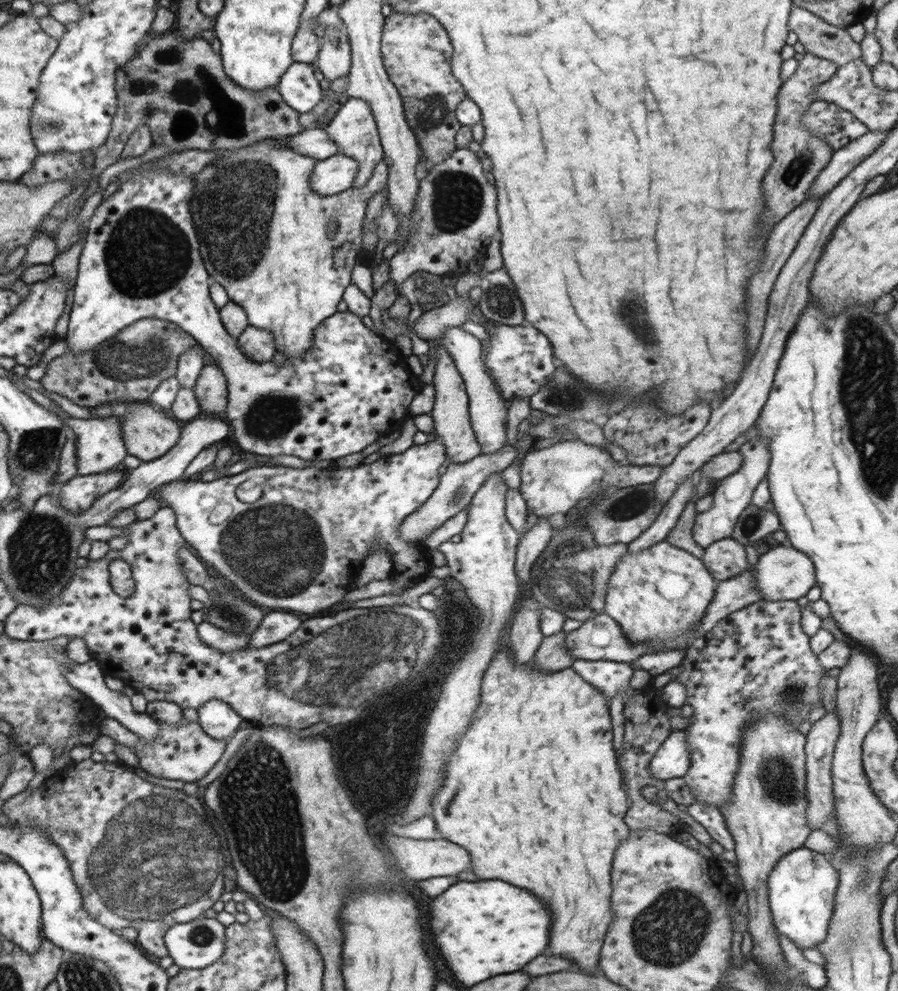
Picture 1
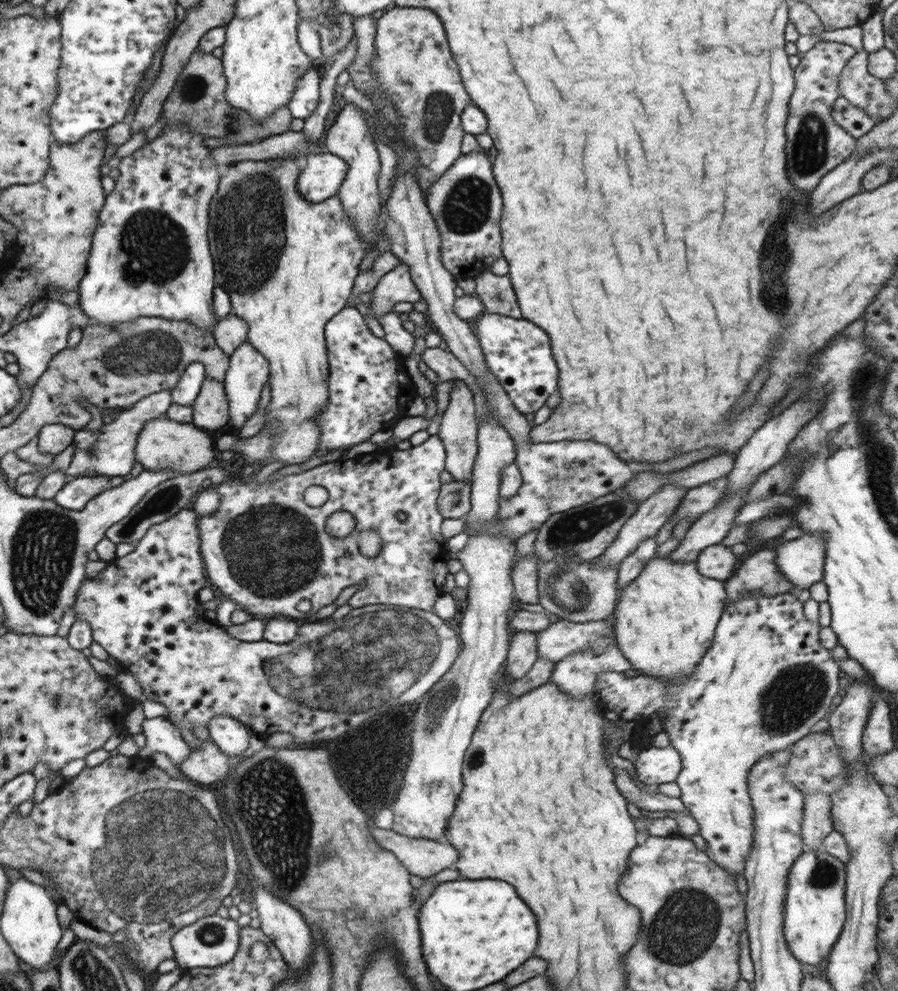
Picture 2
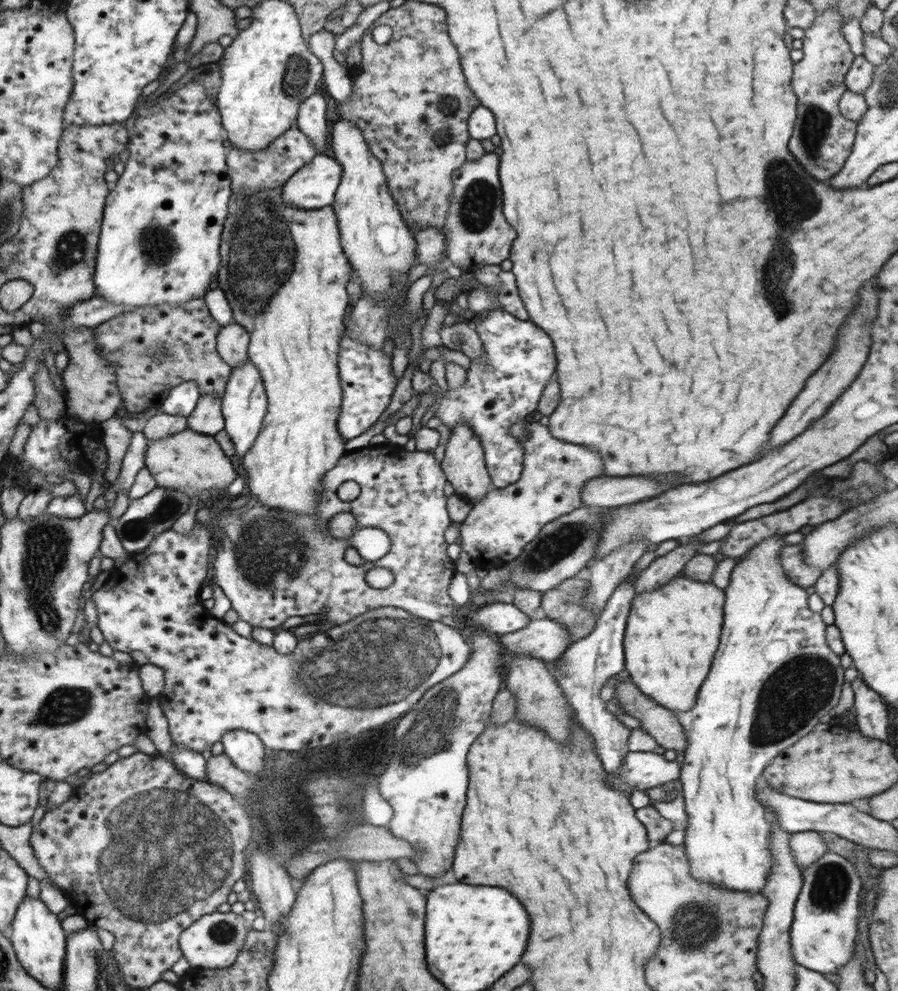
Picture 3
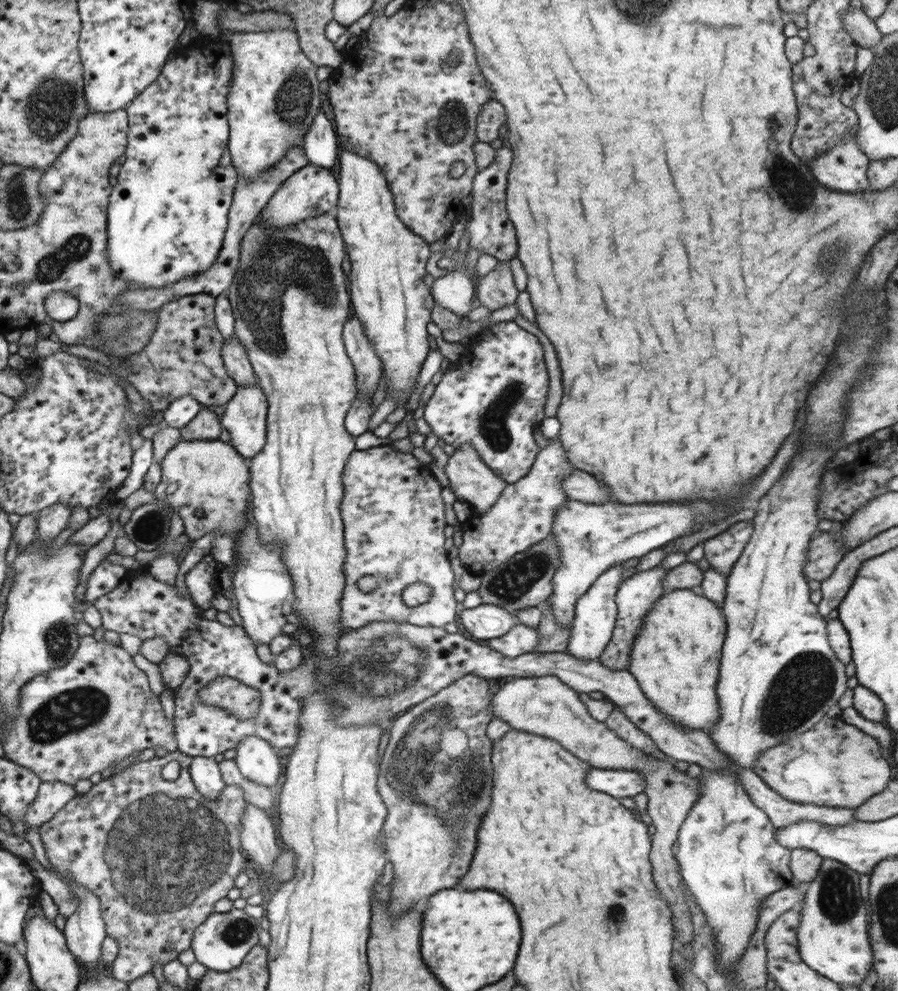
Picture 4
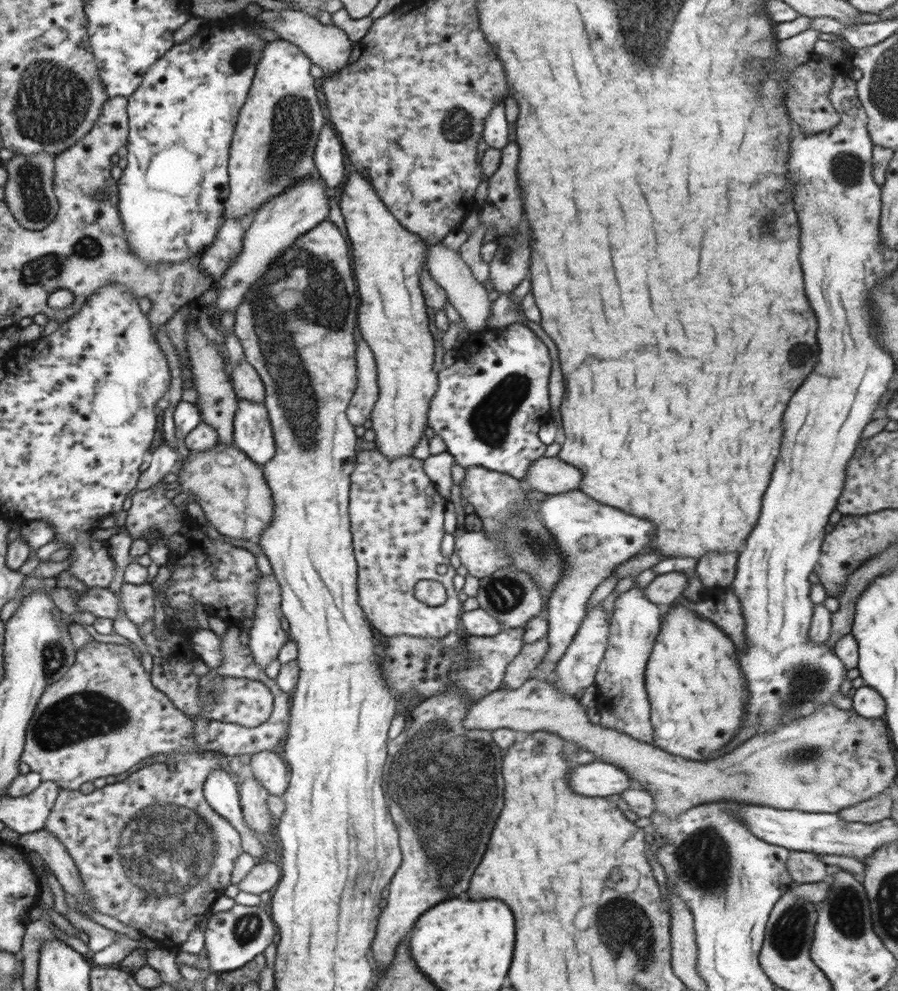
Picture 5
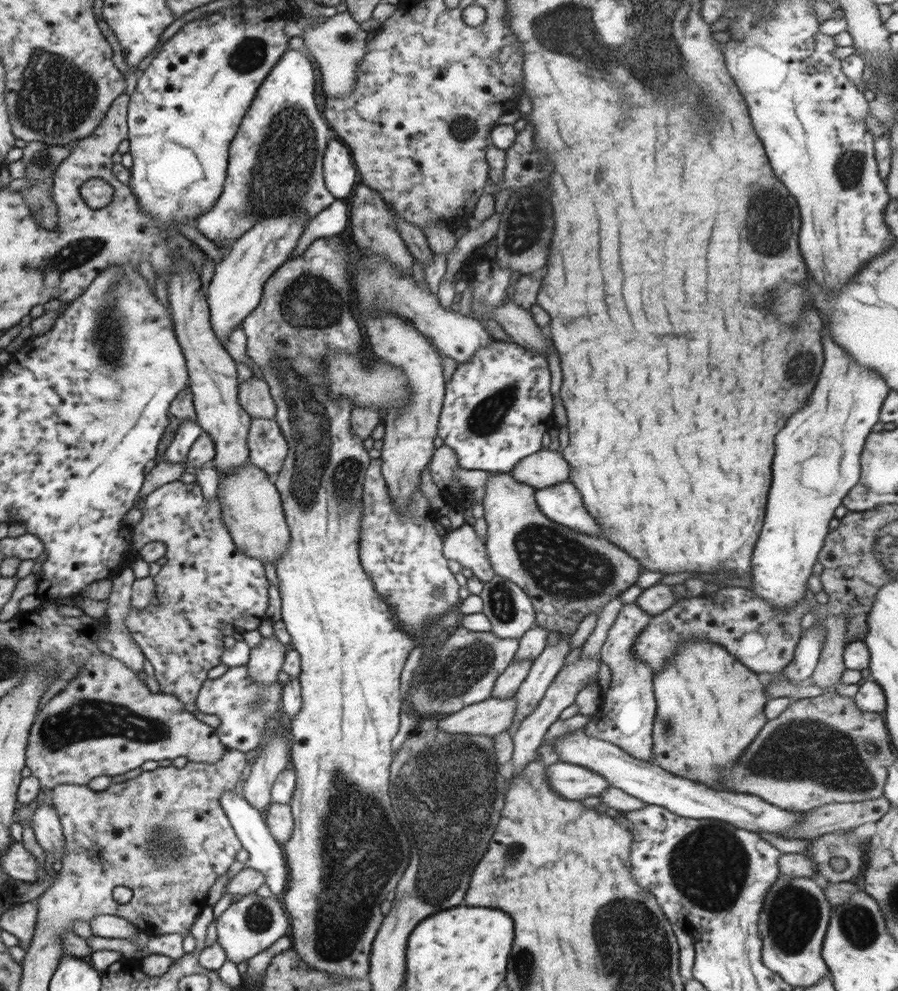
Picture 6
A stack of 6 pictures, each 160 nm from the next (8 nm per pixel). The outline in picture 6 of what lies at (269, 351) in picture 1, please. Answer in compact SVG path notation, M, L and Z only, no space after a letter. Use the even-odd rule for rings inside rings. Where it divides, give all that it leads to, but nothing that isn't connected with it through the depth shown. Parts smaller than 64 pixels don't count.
M253 418L249 422L250 463L275 479L288 456L288 443L275 419Z

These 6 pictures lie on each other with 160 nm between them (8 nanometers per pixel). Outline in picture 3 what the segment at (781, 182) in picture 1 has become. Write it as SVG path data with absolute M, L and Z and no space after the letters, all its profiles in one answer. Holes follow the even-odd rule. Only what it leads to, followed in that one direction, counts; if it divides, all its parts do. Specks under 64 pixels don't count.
M838 7L817 13L812 27L806 30L802 48L804 56L794 63L791 78L798 108L788 148L812 178L824 182L842 168L857 133L857 123L842 116L839 108L840 98L847 91L846 73L856 58L842 35L842 26L844 21Z

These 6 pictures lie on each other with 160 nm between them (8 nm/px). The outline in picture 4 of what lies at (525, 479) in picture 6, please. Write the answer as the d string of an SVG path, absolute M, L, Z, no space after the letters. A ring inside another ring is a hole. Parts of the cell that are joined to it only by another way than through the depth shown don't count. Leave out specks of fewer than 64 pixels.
M577 469L562 481L562 490L569 499L587 504L604 504L612 499L607 486L602 486L602 482L588 472Z

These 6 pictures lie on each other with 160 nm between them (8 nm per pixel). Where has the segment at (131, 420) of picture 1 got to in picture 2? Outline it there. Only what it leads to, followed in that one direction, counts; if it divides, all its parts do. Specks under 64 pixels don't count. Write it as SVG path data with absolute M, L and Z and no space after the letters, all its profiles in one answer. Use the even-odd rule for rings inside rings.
M162 416L143 424L142 430L138 433L135 458L146 470L173 470L176 475L184 475L208 469L212 461L219 459L219 453L211 432L204 431L192 423L182 424L180 421Z

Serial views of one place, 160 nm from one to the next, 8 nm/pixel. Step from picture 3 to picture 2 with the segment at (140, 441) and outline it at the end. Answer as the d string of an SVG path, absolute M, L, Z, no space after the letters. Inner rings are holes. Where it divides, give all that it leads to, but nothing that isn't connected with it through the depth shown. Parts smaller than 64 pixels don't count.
M171 390L160 391L145 396L132 407L126 407L112 422L104 423L98 432L85 428L79 429L73 436L72 444L76 451L72 463L70 463L68 477L80 477L80 474L90 470L110 478L116 476L127 478L134 468L134 463L137 462L135 448L138 442L138 433L142 430L143 424L146 424L150 419L164 416L172 403Z

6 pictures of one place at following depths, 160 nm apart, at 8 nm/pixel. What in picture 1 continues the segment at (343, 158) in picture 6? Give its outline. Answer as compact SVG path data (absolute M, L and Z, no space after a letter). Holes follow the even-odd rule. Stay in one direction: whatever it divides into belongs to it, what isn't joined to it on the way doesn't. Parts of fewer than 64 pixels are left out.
M293 62L279 76L276 89L286 105L300 114L312 110L323 99L312 63Z

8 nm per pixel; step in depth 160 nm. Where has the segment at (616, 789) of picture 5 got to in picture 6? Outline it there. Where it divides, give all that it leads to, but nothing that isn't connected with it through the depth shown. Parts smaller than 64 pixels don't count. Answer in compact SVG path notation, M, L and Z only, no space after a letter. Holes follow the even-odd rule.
M562 760L547 766L547 777L551 787L570 800L599 796L611 787L608 780L597 772Z

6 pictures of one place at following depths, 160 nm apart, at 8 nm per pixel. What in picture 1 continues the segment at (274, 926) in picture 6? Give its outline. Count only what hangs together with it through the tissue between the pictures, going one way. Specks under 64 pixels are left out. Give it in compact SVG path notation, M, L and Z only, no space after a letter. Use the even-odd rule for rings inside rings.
M204 916L186 924L176 924L166 932L165 946L181 970L207 968L224 956L226 926Z

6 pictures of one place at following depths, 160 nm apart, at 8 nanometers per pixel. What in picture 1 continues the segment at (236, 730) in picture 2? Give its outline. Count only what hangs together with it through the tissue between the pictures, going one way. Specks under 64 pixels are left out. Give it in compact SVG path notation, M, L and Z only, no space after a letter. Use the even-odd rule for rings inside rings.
M212 699L198 710L198 724L208 736L225 740L238 730L244 719L223 700Z

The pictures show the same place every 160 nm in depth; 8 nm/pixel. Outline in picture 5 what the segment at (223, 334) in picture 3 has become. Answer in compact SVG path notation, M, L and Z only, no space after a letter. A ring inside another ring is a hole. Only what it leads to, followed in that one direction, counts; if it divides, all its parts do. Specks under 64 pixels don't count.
M239 362L230 374L233 389L238 399L262 403L265 400L265 386L257 370L248 362Z

